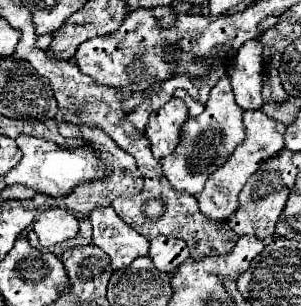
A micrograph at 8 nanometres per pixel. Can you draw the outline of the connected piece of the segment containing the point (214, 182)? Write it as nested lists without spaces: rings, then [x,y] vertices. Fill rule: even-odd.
[[[245,111],[243,121],[245,121],[245,127],[247,127],[245,141],[237,147],[237,151],[233,151],[229,155],[229,159],[227,159],[227,163],[223,167],[219,167],[213,175],[209,175],[209,179],[205,183],[205,189],[197,197],[201,213],[211,217],[211,219],[217,219],[217,221],[225,221],[235,213],[237,203],[239,203],[237,195],[243,189],[245,181],[259,169],[259,165],[263,161],[277,155],[277,151],[281,151],[285,147],[283,145],[283,133],[285,133],[283,123],[279,123],[275,119],[269,119],[263,111]]]

